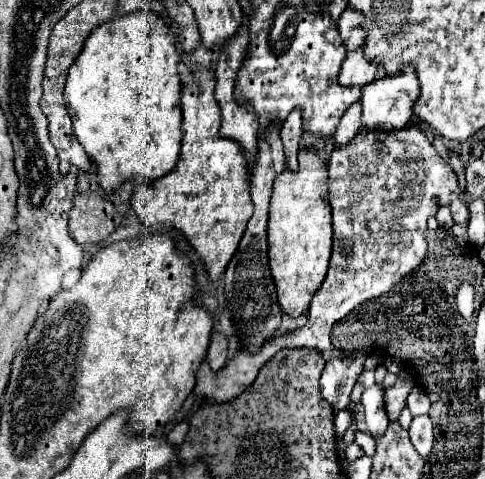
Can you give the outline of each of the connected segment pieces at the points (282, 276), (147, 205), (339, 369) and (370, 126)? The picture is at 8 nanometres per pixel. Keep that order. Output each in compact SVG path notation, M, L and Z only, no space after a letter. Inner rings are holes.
M301 150L299 152L299 170L293 174L289 170L281 172L277 180L273 182L273 194L271 194L271 208L269 208L269 266L271 274L277 286L277 298L281 304L281 310L289 314L291 318L299 318L307 314L311 298L315 296L317 288L323 284L329 258L331 258L331 206L327 198L327 168L317 158L313 150Z
M199 70L193 72L193 76L195 76L195 84L183 86L183 96L181 96L183 140L181 140L179 162L163 178L135 188L133 210L137 212L143 224L167 224L177 228L199 254L203 266L207 268L209 280L219 280L247 228L249 216L253 214L253 202L249 196L249 180L245 180L245 160L241 160L241 148L237 148L237 144L233 144L231 140L221 138L217 132L217 128L221 126L221 118L219 118L221 112L217 108L217 102L213 100L213 72Z
M359 356L355 360L341 360L333 358L325 364L319 386L321 386L321 396L335 408L345 408L349 404L349 394L353 390L353 382L357 382L357 376L361 374L365 356Z
M405 68L403 74L397 76L385 76L381 80L375 80L373 84L365 86L361 96L361 130L365 132L393 132L393 130L401 130L407 126L407 122L413 116L413 100L417 100L419 96L419 84L417 84L417 76L413 72L413 68Z

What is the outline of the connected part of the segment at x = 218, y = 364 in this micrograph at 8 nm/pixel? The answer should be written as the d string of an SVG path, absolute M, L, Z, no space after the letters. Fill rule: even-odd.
M221 334L211 336L207 362L213 370L221 370L227 364L227 338L225 336L221 336Z

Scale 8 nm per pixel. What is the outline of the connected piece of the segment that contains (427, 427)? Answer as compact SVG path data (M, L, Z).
M427 414L423 416L415 416L411 426L409 426L409 436L411 436L411 442L413 446L417 448L417 452L427 458L431 454L431 448L433 448L433 426L431 426L431 418Z

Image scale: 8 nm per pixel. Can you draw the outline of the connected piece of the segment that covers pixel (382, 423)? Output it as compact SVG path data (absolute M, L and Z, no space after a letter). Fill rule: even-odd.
M371 386L369 390L363 392L361 402L363 402L363 408L365 408L367 430L377 440L385 432L385 428L389 426L389 418L385 416L385 406L383 406L383 388Z

